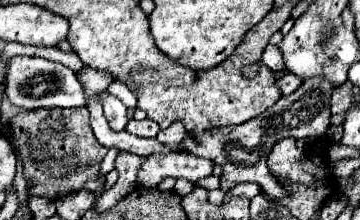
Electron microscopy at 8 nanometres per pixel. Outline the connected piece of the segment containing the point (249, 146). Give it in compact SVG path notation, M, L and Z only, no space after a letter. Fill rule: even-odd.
M313 76L313 80L307 80L297 88L297 92L283 96L275 106L269 108L269 112L239 124L239 126L225 126L225 128L213 128L207 132L197 132L197 134L187 134L183 142L185 152L193 152L195 156L209 158L217 162L223 172L225 180L221 180L221 190L227 192L233 186L241 182L255 182L259 184L273 200L285 198L285 190L273 180L269 170L265 170L265 158L269 156L273 144L279 138L321 138L327 134L331 126L331 112L329 112L329 100L331 100L331 88L329 80L321 80L321 76Z

